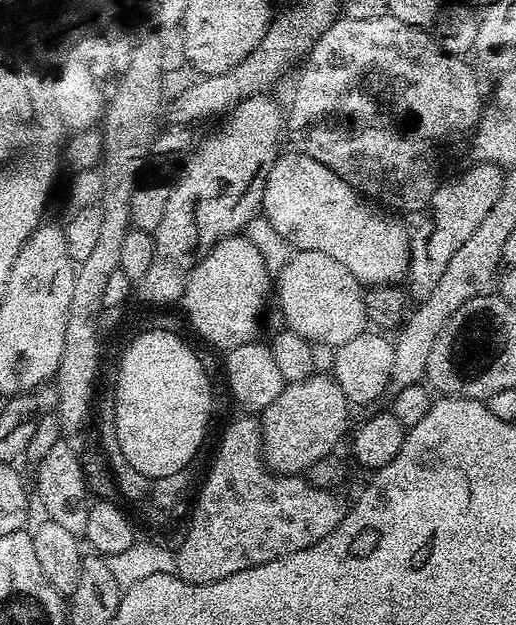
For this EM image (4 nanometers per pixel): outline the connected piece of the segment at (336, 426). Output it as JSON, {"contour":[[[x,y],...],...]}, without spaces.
{"contour":[[[327,374],[287,384],[261,414],[263,459],[272,472],[303,474],[319,458],[334,453],[347,428],[349,405],[341,386]]]}

